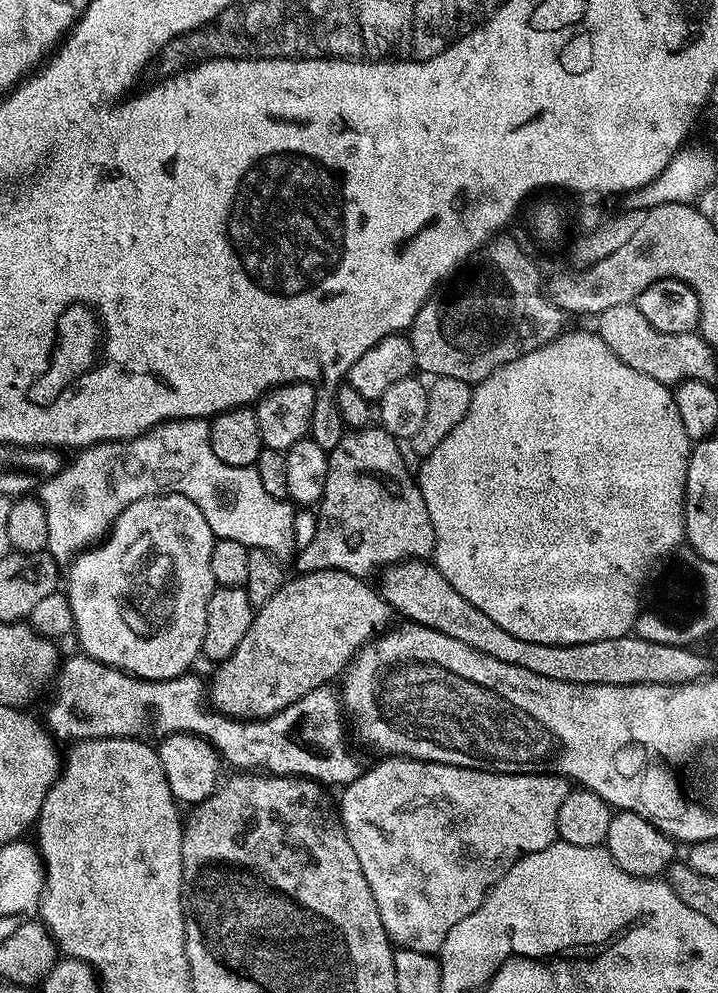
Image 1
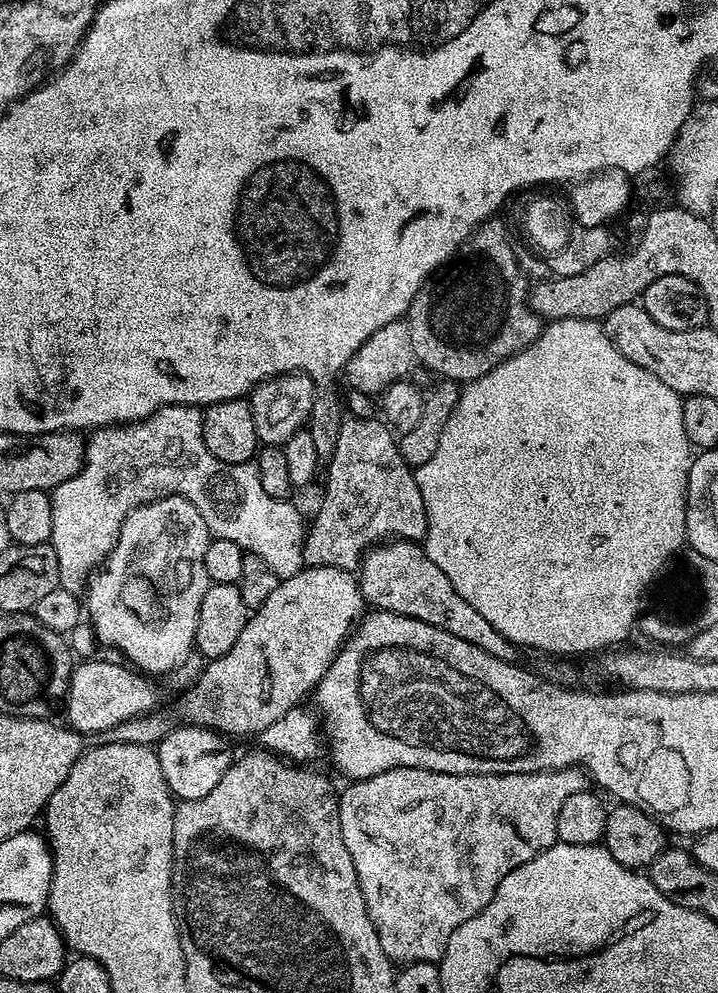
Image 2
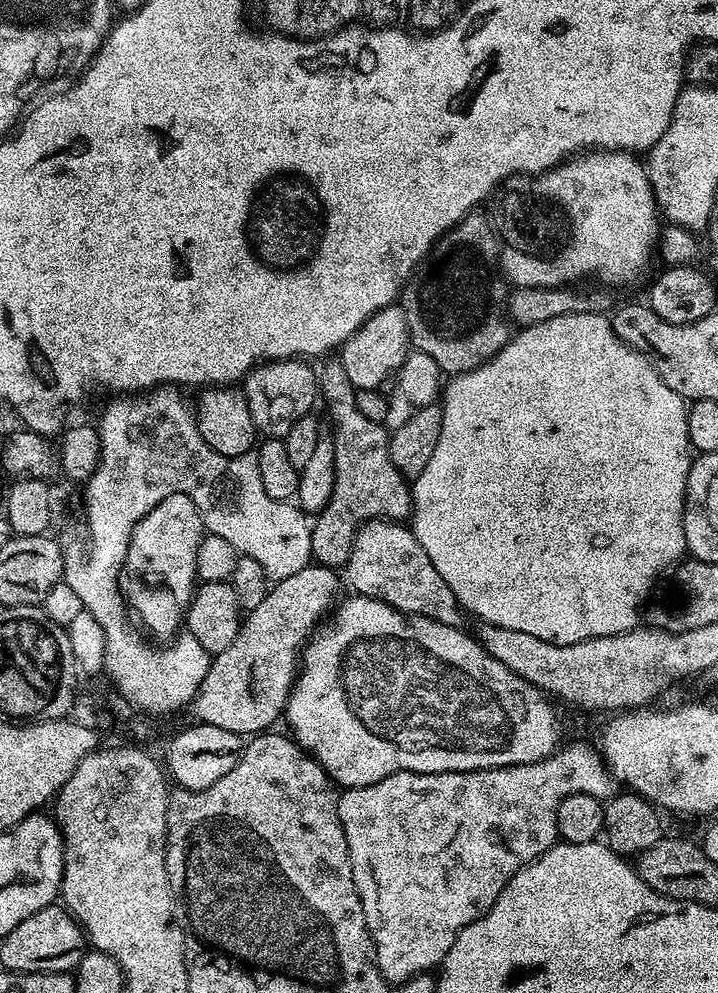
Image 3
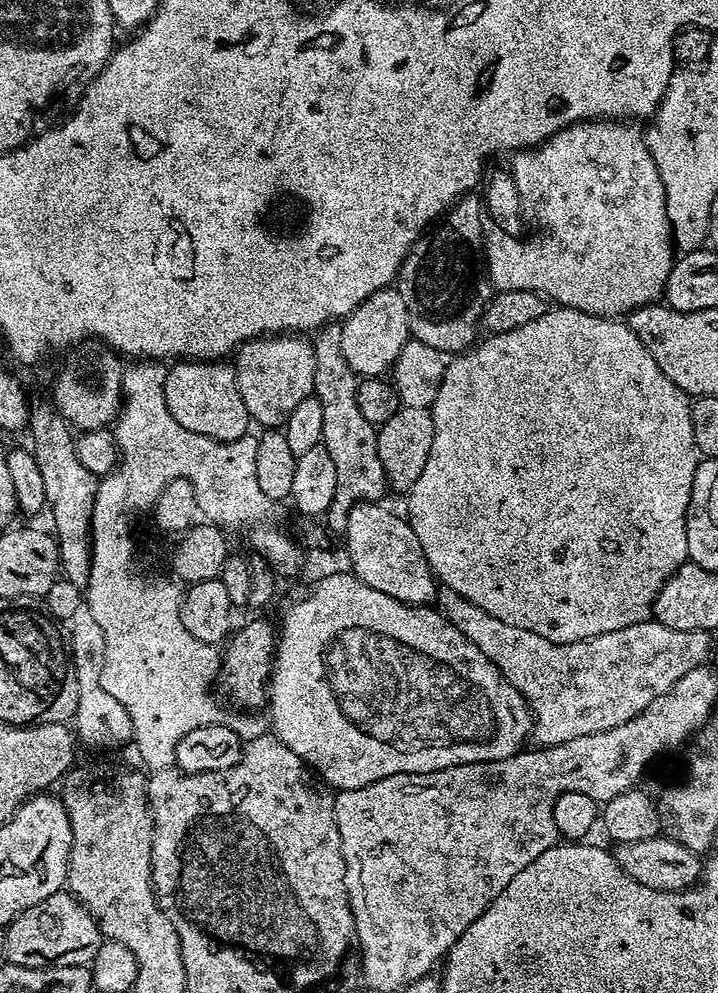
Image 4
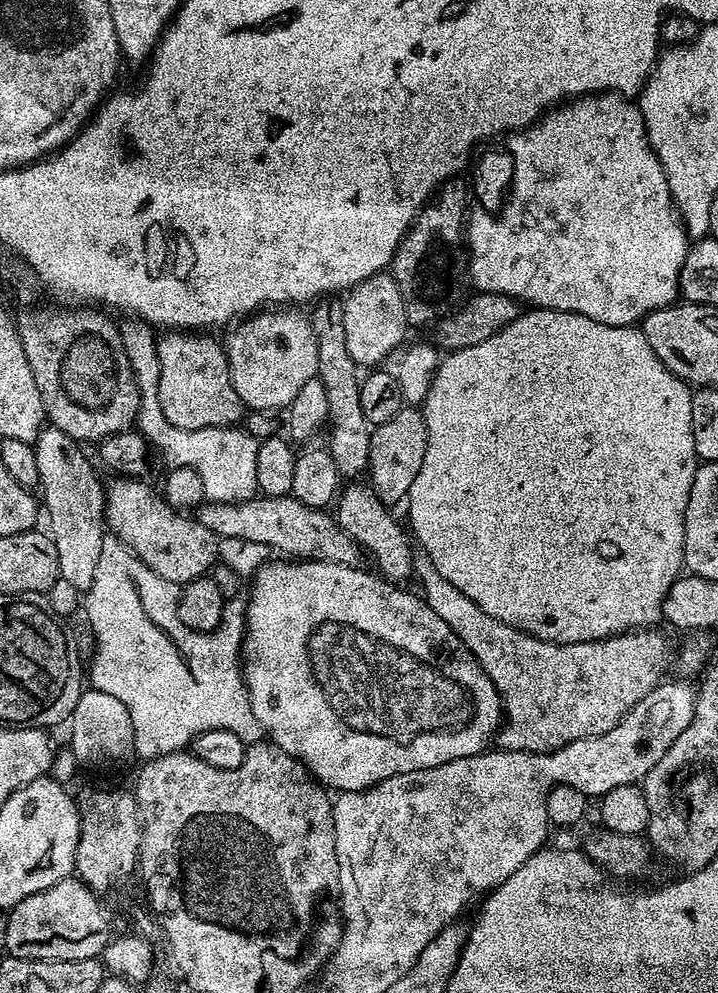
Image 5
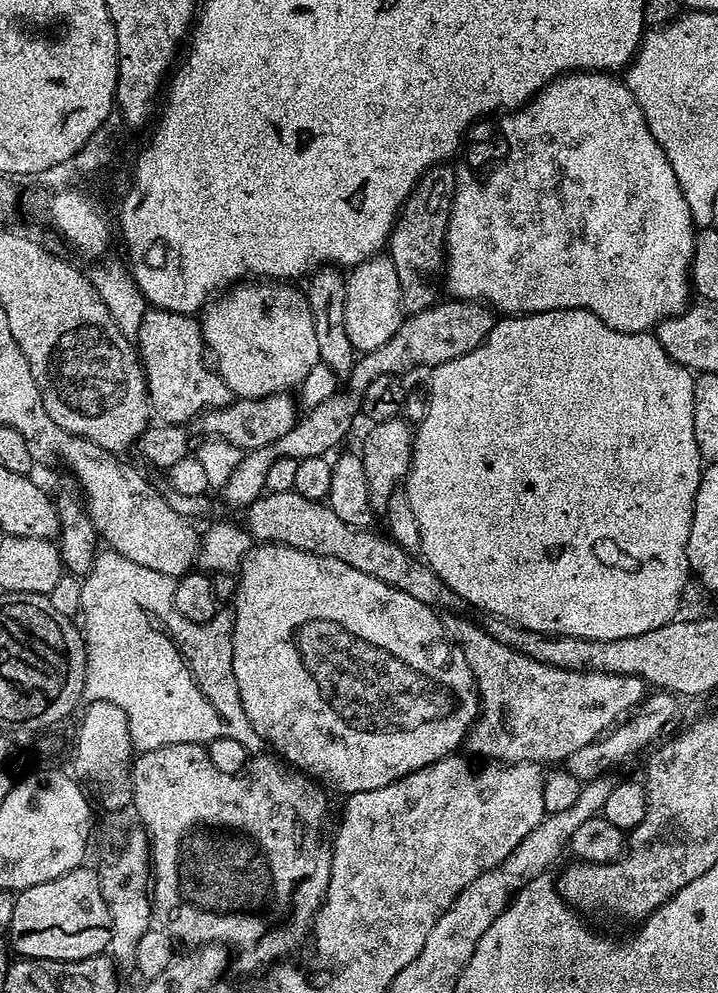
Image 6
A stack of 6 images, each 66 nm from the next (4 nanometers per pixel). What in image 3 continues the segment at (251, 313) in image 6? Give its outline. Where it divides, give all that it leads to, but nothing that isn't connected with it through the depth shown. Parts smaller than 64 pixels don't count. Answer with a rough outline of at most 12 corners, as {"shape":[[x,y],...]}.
{"shape":[[300,358],[257,364],[242,381],[261,437],[313,411],[318,372]]}

